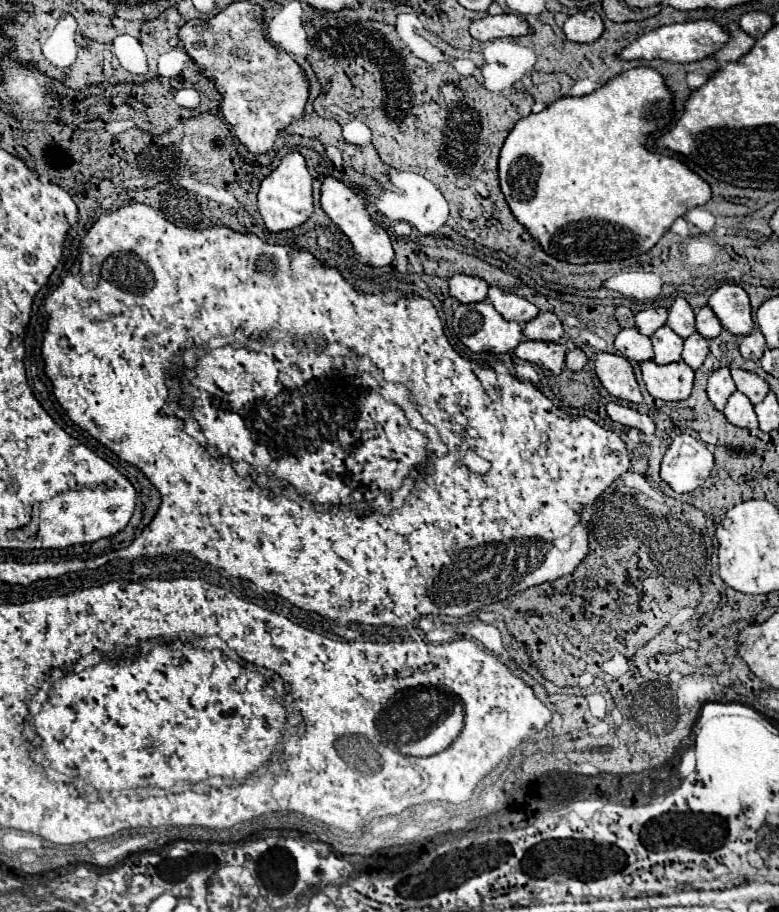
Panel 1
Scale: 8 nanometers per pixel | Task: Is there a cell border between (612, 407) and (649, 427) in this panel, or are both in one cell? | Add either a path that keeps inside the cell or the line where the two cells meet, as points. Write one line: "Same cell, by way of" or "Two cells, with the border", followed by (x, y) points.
Same cell, by way of (630, 416)

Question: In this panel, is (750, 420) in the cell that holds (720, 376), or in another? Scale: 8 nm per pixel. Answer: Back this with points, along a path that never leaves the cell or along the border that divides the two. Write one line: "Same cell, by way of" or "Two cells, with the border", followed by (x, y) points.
Two cells, with the border (723, 411), (725, 409), (725, 406), (727, 405), (727, 400), (731, 397), (731, 394), (737, 391)

